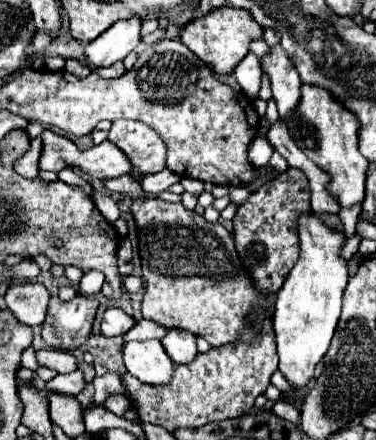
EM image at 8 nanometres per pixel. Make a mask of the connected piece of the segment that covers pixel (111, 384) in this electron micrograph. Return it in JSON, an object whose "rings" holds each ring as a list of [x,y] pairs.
{"rings":[[[94,375],[92,385],[96,389],[92,401],[94,404],[104,403],[104,399],[108,399],[114,393],[120,393],[120,395],[124,395],[124,397],[130,399],[130,395],[126,393],[126,387],[122,387],[122,381],[116,379],[116,375],[104,375],[104,377]]]}

